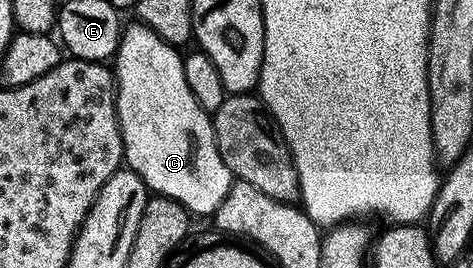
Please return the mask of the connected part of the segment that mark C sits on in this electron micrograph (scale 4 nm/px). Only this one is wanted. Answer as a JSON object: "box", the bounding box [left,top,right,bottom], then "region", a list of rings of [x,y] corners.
{"box":[112,24,232,218],"region":[[[133,24],[123,28],[118,52],[112,58],[125,164],[140,175],[151,194],[172,199],[195,218],[209,218],[232,184],[231,173],[217,150],[211,114],[200,107],[184,79],[183,54],[148,26]]]}

